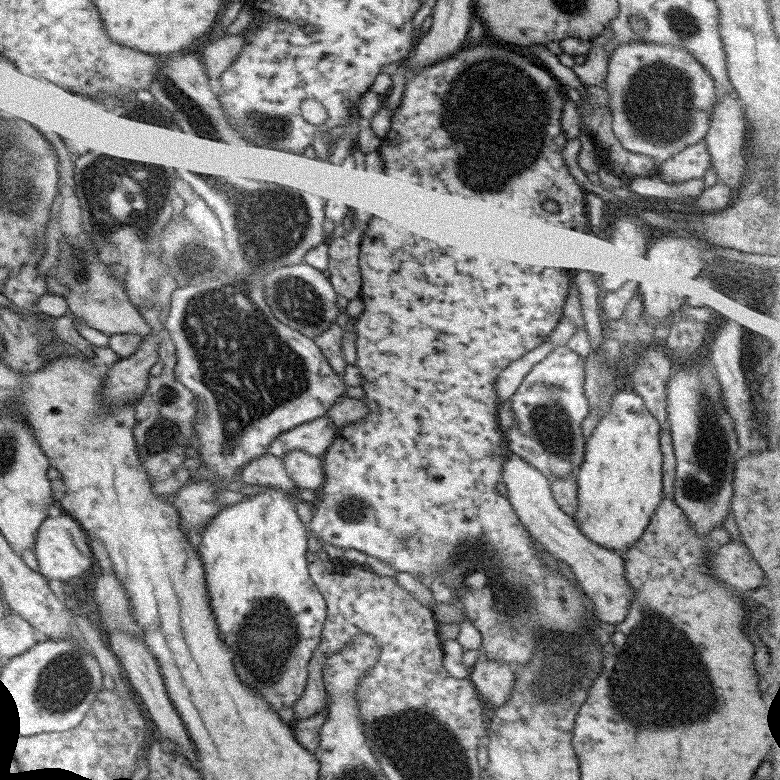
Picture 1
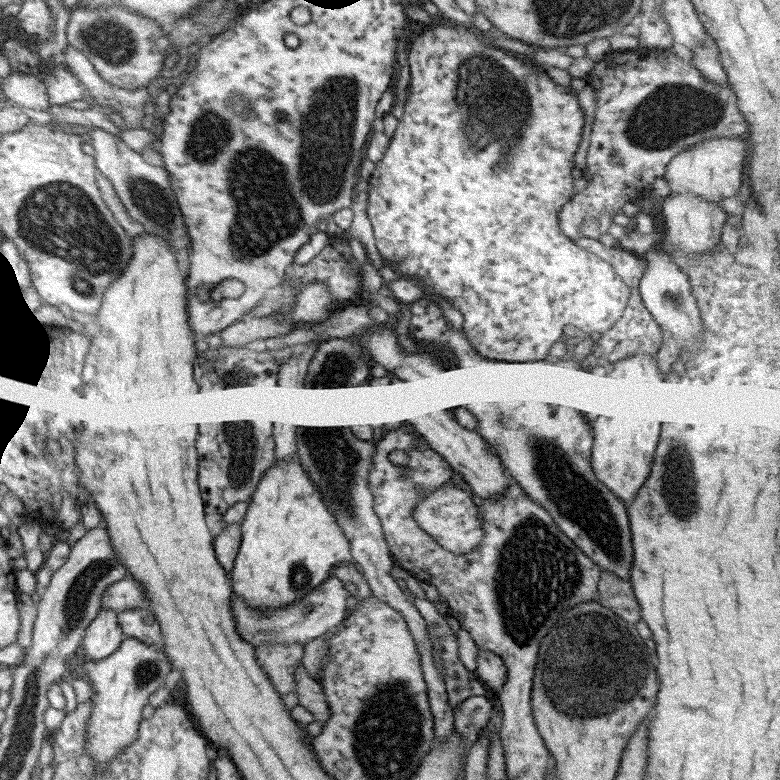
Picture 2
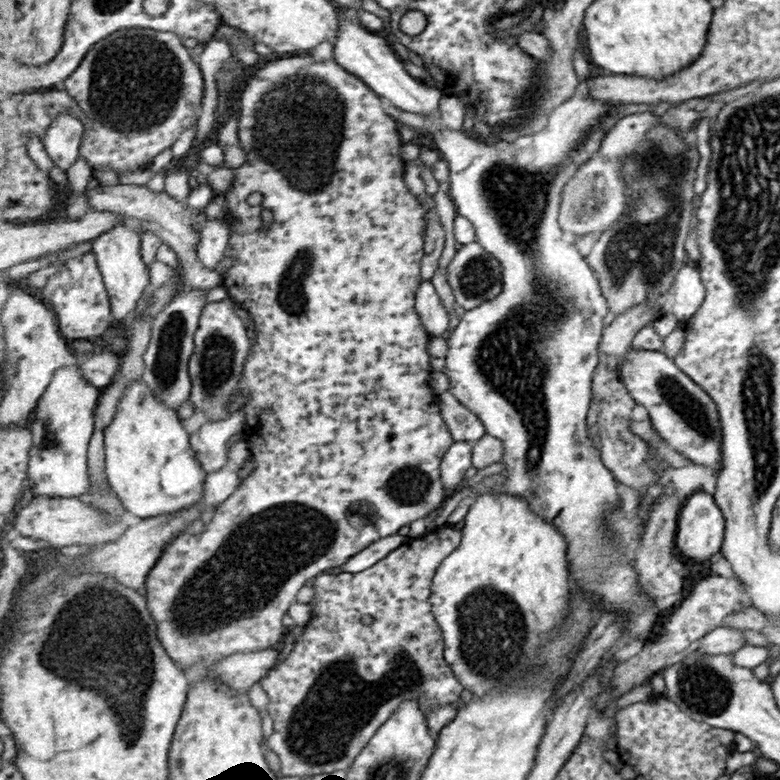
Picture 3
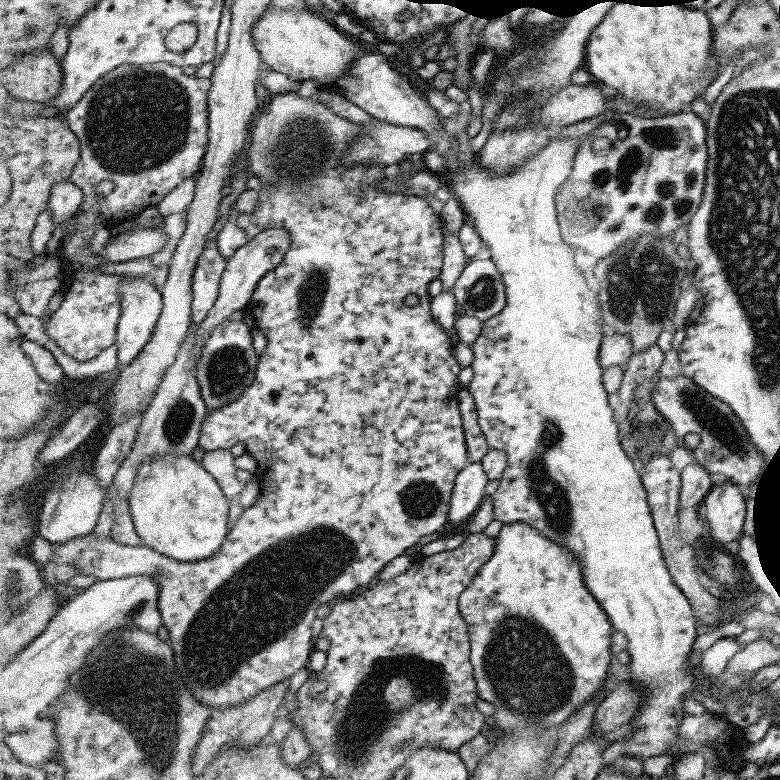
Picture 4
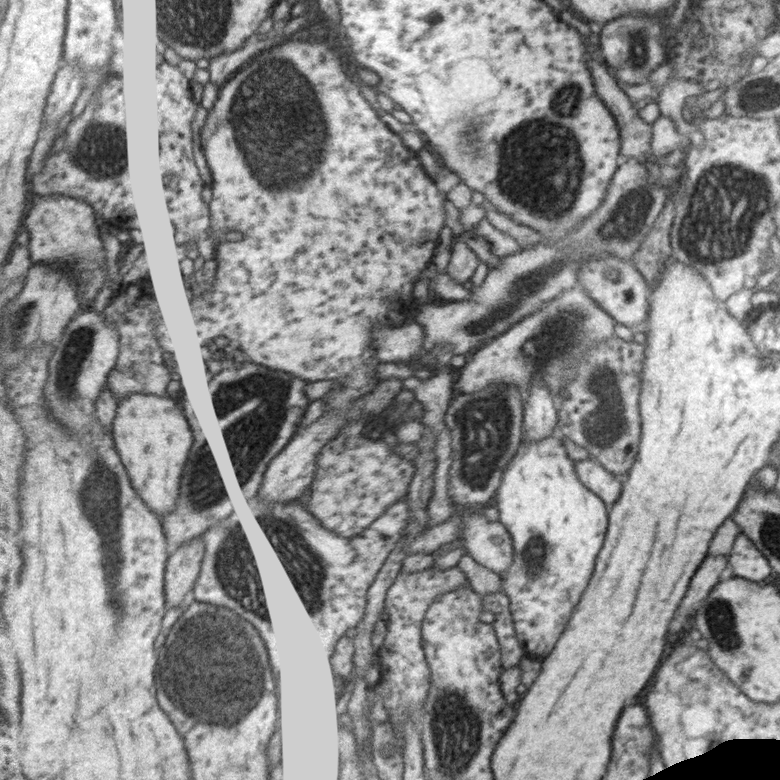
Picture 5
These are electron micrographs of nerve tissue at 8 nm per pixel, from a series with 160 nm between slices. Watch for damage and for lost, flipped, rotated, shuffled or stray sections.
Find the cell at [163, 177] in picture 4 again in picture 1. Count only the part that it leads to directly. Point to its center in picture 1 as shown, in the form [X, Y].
[659, 98]

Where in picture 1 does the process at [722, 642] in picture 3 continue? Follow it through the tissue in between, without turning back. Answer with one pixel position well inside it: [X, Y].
[13, 635]

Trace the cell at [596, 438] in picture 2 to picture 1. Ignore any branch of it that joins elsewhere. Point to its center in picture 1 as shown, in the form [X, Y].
[619, 483]

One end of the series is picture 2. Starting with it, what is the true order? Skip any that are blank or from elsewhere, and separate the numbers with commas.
2, 5, 1, 3, 4

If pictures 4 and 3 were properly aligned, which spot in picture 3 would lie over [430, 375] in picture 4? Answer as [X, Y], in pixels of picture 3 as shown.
[422, 359]

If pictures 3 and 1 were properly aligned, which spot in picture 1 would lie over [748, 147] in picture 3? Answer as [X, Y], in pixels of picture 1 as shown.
[29, 163]

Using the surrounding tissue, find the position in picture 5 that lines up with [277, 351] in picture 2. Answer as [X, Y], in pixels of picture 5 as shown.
[546, 334]

